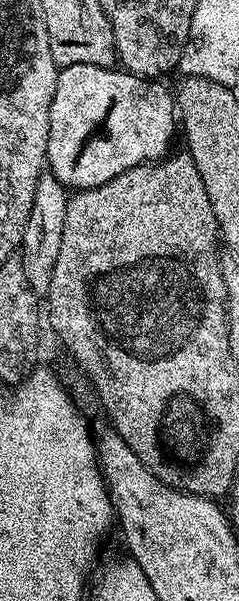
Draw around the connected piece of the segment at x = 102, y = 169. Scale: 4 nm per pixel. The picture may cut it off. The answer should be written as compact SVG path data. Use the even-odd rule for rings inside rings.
M65 65L57 72L56 86L54 87L54 99L50 103L50 127L48 128L48 155L46 158L47 168L50 170L61 186L67 187L69 190L79 191L81 189L93 189L98 187L102 183L106 183L110 179L114 179L119 173L125 173L127 169L134 169L139 165L147 165L149 163L155 163L167 156L169 156L170 150L173 148L172 136L177 136L178 133L178 117L174 112L174 97L164 83L157 83L152 79L145 79L143 77L136 77L132 73L127 71L119 71L112 67L101 67L99 65ZM108 117L108 138L105 141L88 141L92 137L92 132L95 129L100 129L104 125L104 120Z

